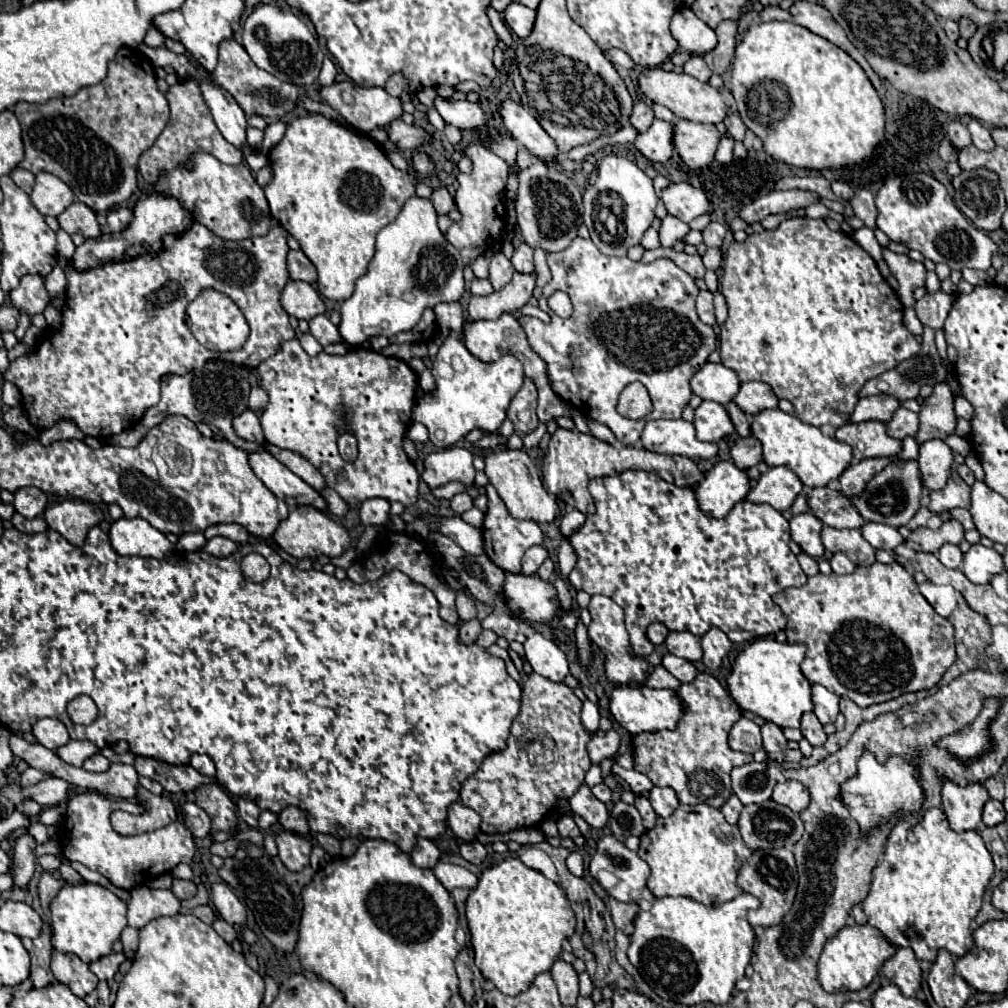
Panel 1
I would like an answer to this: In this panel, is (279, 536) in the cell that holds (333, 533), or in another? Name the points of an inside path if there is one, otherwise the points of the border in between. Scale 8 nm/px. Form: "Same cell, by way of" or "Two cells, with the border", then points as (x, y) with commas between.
Same cell, by way of (330, 527), (307, 532)

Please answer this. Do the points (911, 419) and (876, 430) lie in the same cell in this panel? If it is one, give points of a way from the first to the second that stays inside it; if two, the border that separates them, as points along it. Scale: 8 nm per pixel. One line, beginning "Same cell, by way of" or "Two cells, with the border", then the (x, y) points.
Two cells, with the border (886, 424), (886, 433), (890, 437), (893, 437), (894, 439), (901, 440)

